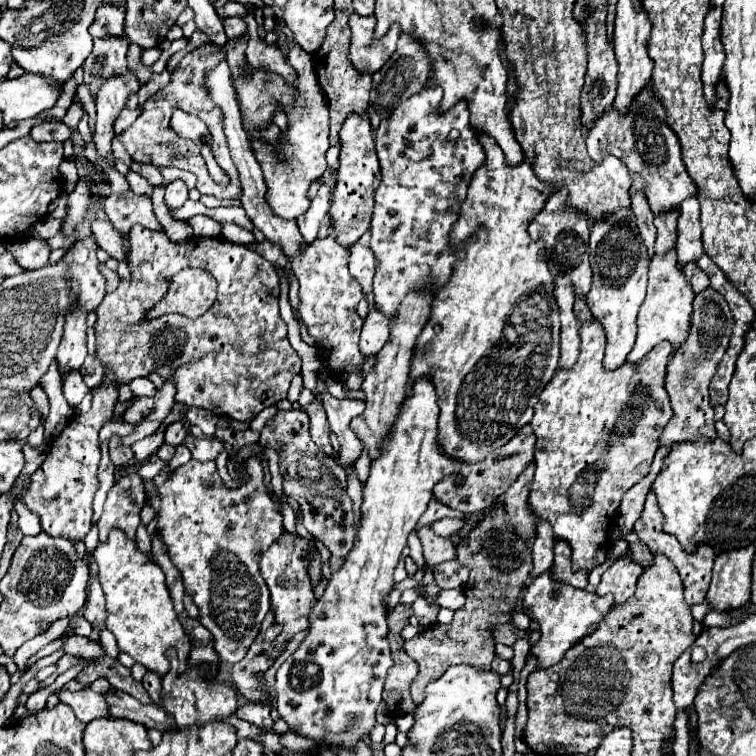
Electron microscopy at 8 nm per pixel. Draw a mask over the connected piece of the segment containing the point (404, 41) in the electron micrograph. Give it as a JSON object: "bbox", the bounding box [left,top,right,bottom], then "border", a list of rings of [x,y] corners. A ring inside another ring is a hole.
{"bbox":[367,34,429,130],"border":[[[401,34],[399,42],[397,42],[397,50],[395,54],[389,58],[389,62],[373,74],[373,94],[369,100],[369,110],[367,116],[371,120],[373,130],[379,126],[381,120],[389,118],[389,114],[407,98],[419,94],[425,84],[427,84],[427,74],[429,74],[429,56],[421,50],[419,42],[409,38],[407,34]]]}

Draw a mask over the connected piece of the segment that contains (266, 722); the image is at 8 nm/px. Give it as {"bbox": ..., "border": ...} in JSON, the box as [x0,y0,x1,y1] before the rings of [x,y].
{"bbox":[237,704,273,728],"border":[[[245,704],[237,710],[237,716],[241,716],[241,720],[247,720],[247,722],[263,726],[263,728],[273,726],[273,720],[269,718],[269,706],[267,704]]]}

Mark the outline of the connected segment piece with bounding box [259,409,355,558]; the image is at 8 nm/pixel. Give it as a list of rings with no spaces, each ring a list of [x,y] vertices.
[[[302,409],[279,410],[273,416],[273,422],[261,430],[259,444],[273,448],[279,454],[279,470],[283,480],[285,494],[299,502],[303,514],[303,526],[315,540],[323,542],[331,556],[345,556],[353,548],[355,528],[353,528],[353,510],[351,498],[347,496],[347,474],[337,464],[335,458],[321,454],[309,436],[309,416]]]

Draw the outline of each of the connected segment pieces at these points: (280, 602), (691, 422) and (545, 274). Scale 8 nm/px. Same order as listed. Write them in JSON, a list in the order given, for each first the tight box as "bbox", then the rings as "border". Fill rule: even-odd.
[{"bbox":[261,532,317,648],"border":[[[285,532],[261,556],[261,574],[271,592],[271,608],[275,610],[275,622],[279,622],[283,626],[283,632],[275,640],[275,646],[279,646],[279,648],[283,648],[287,644],[287,640],[293,638],[297,632],[309,628],[309,610],[313,608],[313,602],[317,602],[313,596],[309,576],[307,576],[307,566],[309,566],[307,554],[311,548],[313,548],[311,540]]]},{"bbox":[659,288,733,446],"border":[[[707,288],[693,300],[693,318],[691,318],[691,334],[687,342],[677,350],[677,354],[667,364],[667,392],[671,398],[673,418],[665,426],[659,438],[659,446],[673,446],[677,442],[693,442],[697,438],[707,438],[707,442],[713,442],[717,438],[715,424],[713,424],[713,408],[709,404],[709,382],[717,370],[717,364],[721,362],[721,356],[725,354],[729,346],[729,336],[733,328],[733,316],[731,310],[717,294],[715,290]]]},{"bbox":[409,134,561,464],"border":[[[479,134],[479,142],[485,150],[485,166],[479,166],[477,174],[473,174],[467,198],[461,204],[461,220],[453,224],[449,234],[449,244],[455,246],[455,250],[465,250],[465,258],[453,264],[449,282],[445,282],[445,286],[441,286],[435,294],[429,322],[417,338],[409,372],[409,384],[423,376],[433,382],[441,410],[437,442],[441,442],[441,450],[445,450],[445,454],[461,458],[465,464],[481,462],[489,452],[501,448],[517,434],[517,430],[531,422],[533,406],[557,370],[561,328],[553,296],[555,284],[545,258],[545,244],[533,242],[527,234],[529,222],[545,206],[551,196],[551,188],[537,180],[527,160],[509,168],[493,138]],[[471,236],[477,240],[467,246],[465,242]]]}]

